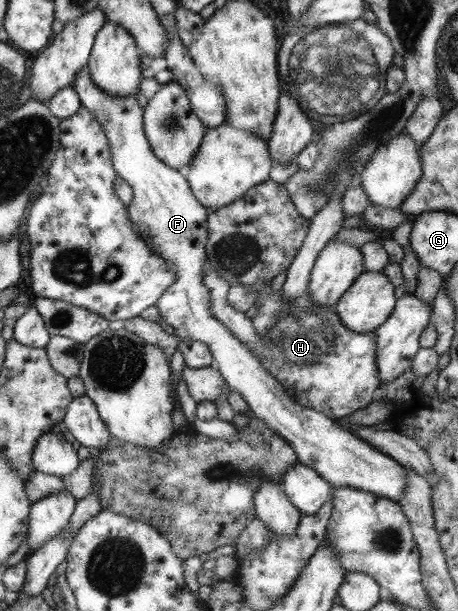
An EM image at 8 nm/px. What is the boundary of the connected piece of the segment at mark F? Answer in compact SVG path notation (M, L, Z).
M82 67L82 70L78 70L78 72L74 75L73 81L71 81L69 86L74 92L75 95L79 98L80 105L84 107L84 109L88 109L90 113L92 113L95 117L95 120L99 123L100 127L102 128L102 131L104 132L104 135L106 135L106 139L108 141L108 148L109 148L109 157L111 160L112 168L115 171L115 174L122 178L122 180L126 181L128 185L130 185L130 188L132 188L132 201L128 203L126 206L126 216L128 216L128 222L130 222L130 228L140 236L140 240L144 240L146 242L146 246L154 252L154 254L158 254L158 256L162 256L164 258L164 262L172 262L174 264L174 283L170 285L170 287L166 287L167 289L162 293L162 296L158 299L158 302L154 303L154 306L157 308L158 312L160 312L160 317L163 319L168 325L171 325L174 328L173 334L174 338L176 338L176 351L172 353L171 355L171 363L169 364L169 368L171 371L171 377L170 377L170 390L171 390L171 381L174 381L174 384L177 383L180 376L180 371L182 371L182 367L184 367L185 363L183 361L183 358L181 356L181 349L180 346L184 345L184 340L186 336L191 337L193 340L198 340L206 346L208 346L208 350L210 350L210 356L212 356L212 364L216 366L216 369L219 373L219 375L222 377L222 380L225 382L225 385L227 386L228 390L232 390L234 392L238 392L240 396L242 396L242 399L246 402L247 407L249 408L249 415L254 415L256 418L262 420L270 430L276 432L276 435L278 435L279 439L281 441L286 442L292 450L294 450L294 453L296 454L296 459L298 462L302 463L302 465L306 465L306 467L310 467L324 479L324 481L327 481L330 484L330 487L350 487L352 490L357 491L364 491L366 494L376 496L376 497L383 497L383 499L388 499L389 501L396 502L401 499L403 494L405 493L404 487L406 487L406 478L404 478L404 468L402 468L401 465L398 465L396 461L394 461L392 458L384 455L381 451L378 451L374 449L370 444L364 442L364 440L360 440L358 436L348 432L348 430L344 430L344 427L340 428L340 426L336 426L336 424L333 424L333 421L326 417L323 413L311 410L310 408L302 407L298 405L298 403L294 403L294 401L289 397L289 395L284 390L284 387L266 371L261 365L261 363L254 357L254 354L251 351L248 351L246 349L246 346L243 343L240 343L240 340L236 339L234 335L218 321L218 319L214 319L212 317L212 313L210 313L210 302L209 302L209 296L208 296L208 287L204 287L202 285L202 266L204 266L204 260L205 260L205 251L204 251L204 243L206 241L206 219L207 214L206 210L200 203L198 203L198 200L194 198L194 194L192 194L192 190L188 187L188 182L186 181L184 172L180 170L175 170L170 167L164 166L156 157L155 153L152 152L152 149L150 148L150 145L148 144L148 140L146 140L146 134L144 134L144 130L142 130L142 109L143 107L140 107L140 104L138 104L138 100L136 97L120 97L119 99L113 99L113 97L109 97L108 95L105 95L101 89L97 87L93 83L93 80L91 79L91 74L88 71L88 67Z

